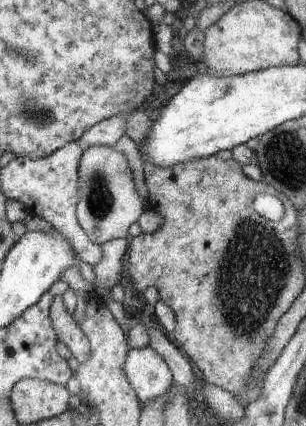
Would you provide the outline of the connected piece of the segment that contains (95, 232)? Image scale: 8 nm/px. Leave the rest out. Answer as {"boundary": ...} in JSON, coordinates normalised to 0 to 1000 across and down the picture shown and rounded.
{"boundary":[[[359,343],[291,345],[271,354],[255,406],[248,514],[275,547],[324,577],[353,563],[422,559],[418,535],[477,491],[412,366]]]}

